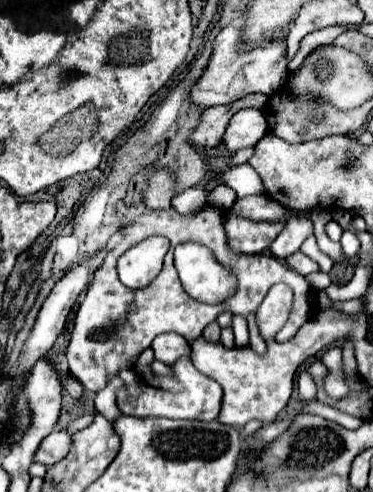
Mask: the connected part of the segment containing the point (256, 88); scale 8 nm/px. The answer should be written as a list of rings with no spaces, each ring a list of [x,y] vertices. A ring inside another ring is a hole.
[[[225,27],[217,33],[209,63],[191,89],[191,103],[195,107],[209,109],[215,105],[229,105],[249,93],[265,93],[267,97],[271,97],[285,85],[289,77],[285,39],[277,39],[265,47],[255,47],[251,51],[239,51],[239,43],[241,27]]]

